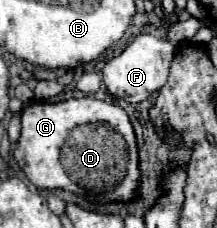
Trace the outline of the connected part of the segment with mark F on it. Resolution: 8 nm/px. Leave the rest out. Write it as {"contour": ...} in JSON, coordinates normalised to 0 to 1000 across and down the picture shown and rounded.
{"contour":[[[636,154],[544,250],[498,268],[470,303],[470,355],[498,408],[581,452],[673,443],[700,408],[737,399],[774,346],[783,276],[811,206],[774,171],[719,171],[710,154]]]}

